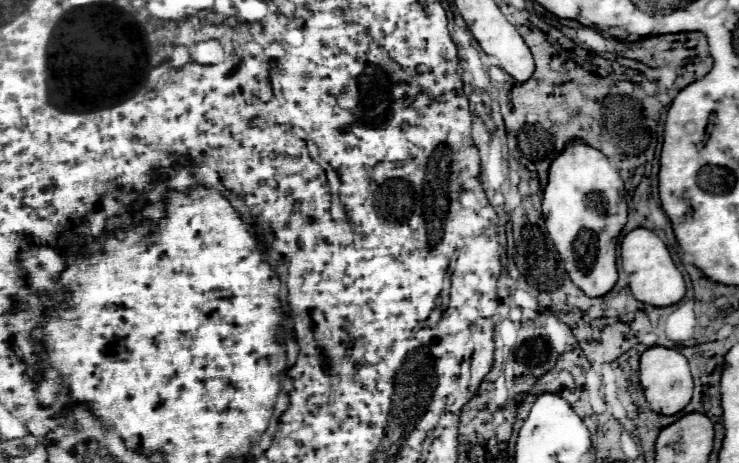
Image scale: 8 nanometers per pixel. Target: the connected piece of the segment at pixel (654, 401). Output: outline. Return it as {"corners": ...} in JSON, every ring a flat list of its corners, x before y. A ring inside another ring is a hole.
{"corners":[[654,346,642,354,640,360,640,384,644,388,646,400,650,402,656,414,674,416,688,406,692,400,692,374,688,368,688,360,674,348]]}

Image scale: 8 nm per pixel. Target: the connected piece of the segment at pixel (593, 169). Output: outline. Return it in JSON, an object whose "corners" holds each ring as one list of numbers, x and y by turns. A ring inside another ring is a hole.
{"corners":[[582,142,570,144,550,164,542,214,570,280,590,298,606,296,618,282,616,242,628,218,624,182,608,158]]}

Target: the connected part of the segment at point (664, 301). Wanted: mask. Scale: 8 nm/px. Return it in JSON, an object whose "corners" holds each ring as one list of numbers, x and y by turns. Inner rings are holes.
{"corners":[[636,228,636,230,628,232,622,240,620,252,622,252,624,272,630,278,630,292,634,294,636,300,650,304,650,306,664,308,664,306,678,304,684,298,684,294,686,294,684,276,672,262,672,256,670,256,666,244,652,230]]}

